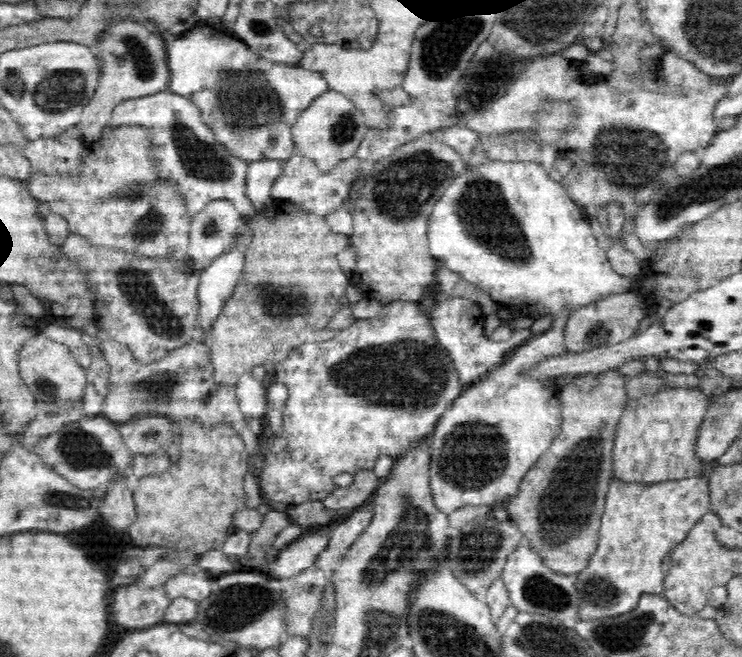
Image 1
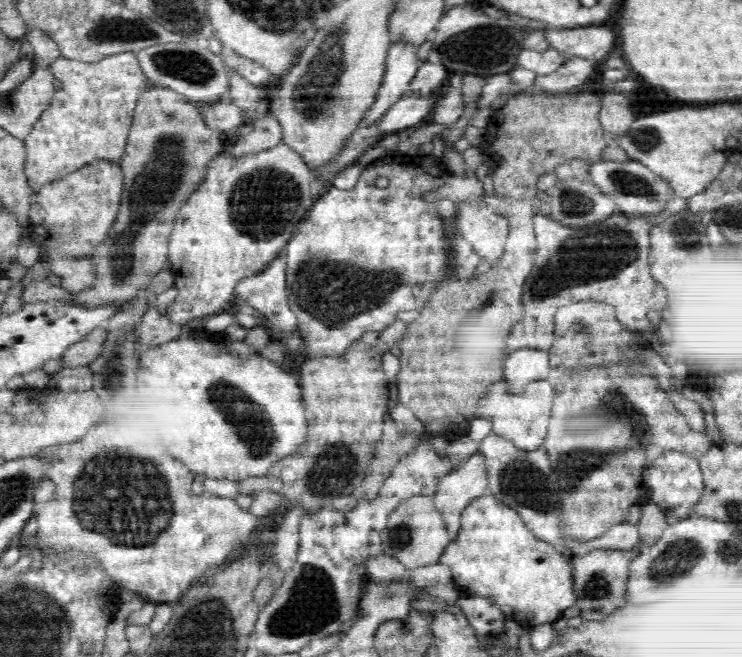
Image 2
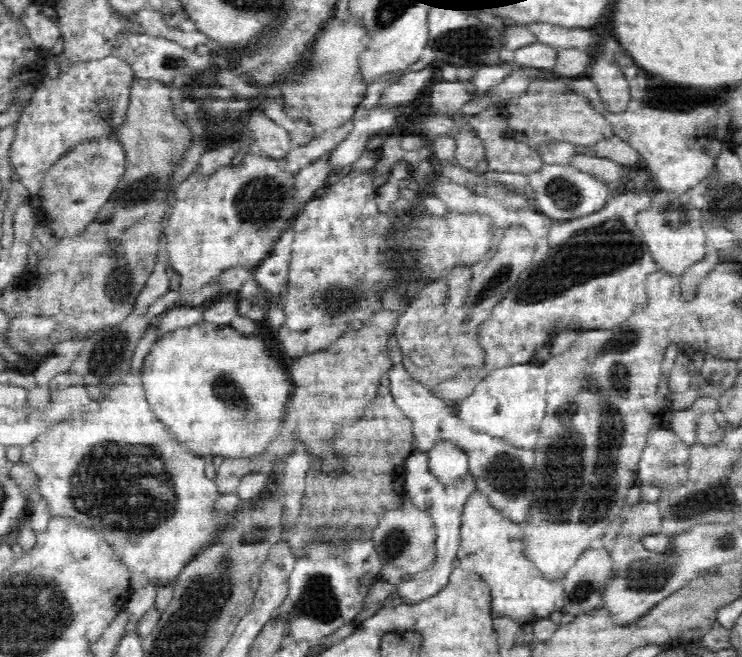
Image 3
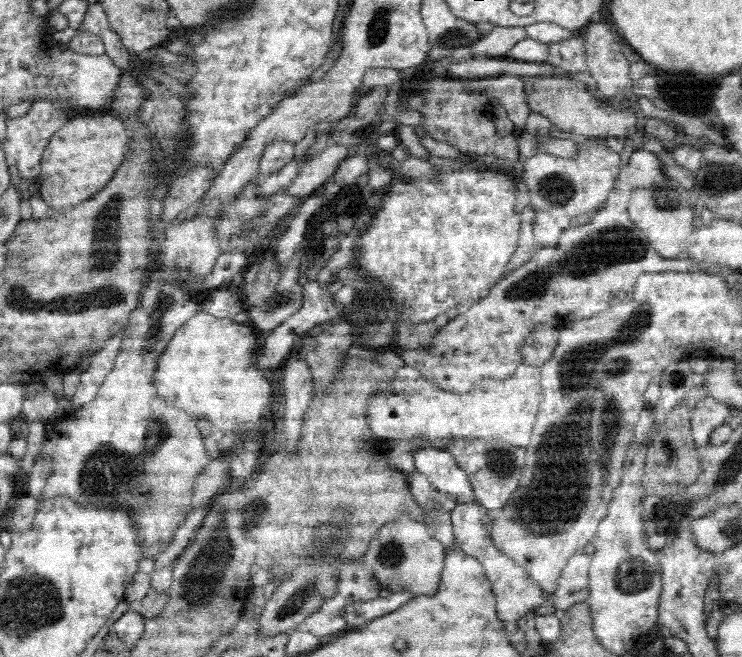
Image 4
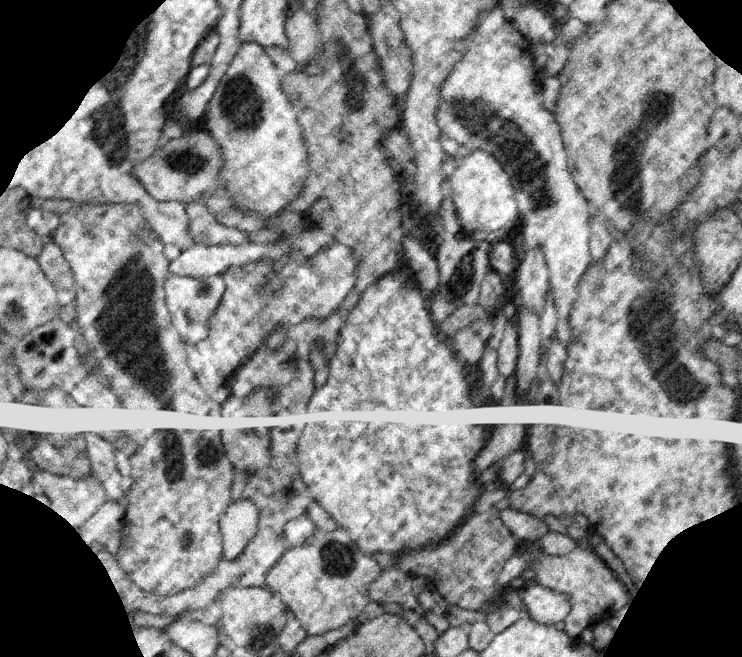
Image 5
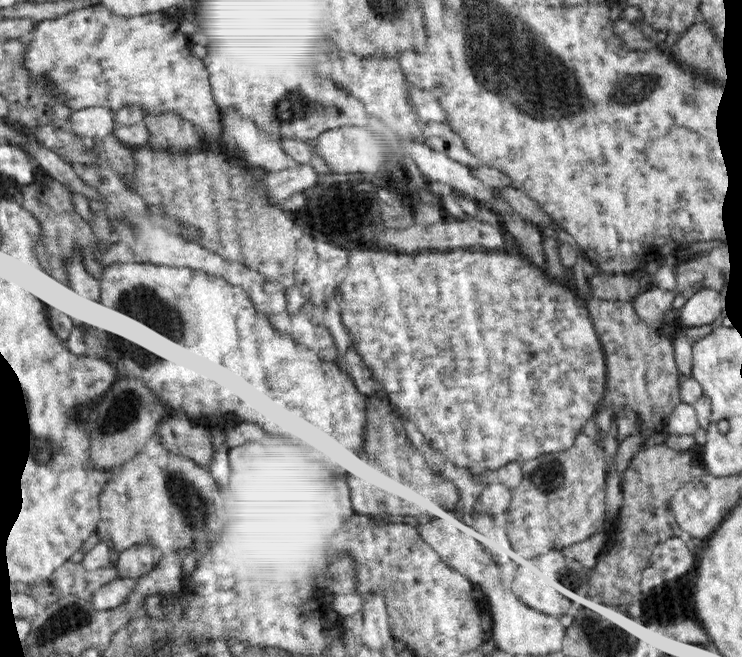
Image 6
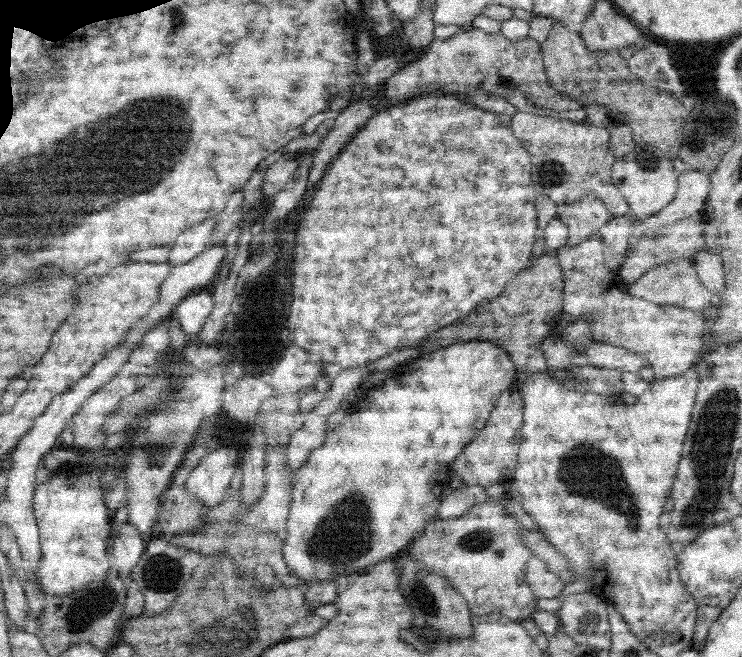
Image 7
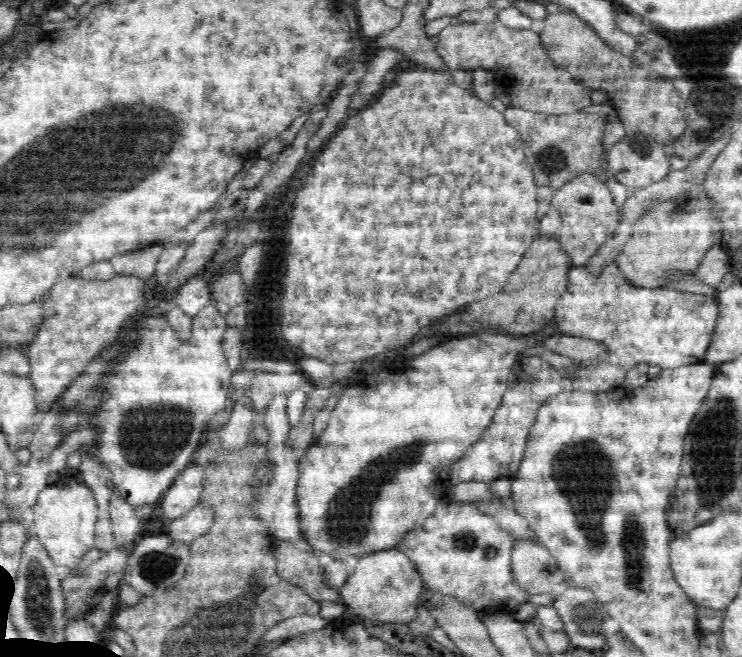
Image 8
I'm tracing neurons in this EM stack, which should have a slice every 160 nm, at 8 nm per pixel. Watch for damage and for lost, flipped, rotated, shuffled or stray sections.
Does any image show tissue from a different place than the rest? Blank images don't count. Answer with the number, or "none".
none

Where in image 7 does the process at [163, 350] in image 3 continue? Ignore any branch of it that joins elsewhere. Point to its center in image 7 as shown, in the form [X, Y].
[192, 312]

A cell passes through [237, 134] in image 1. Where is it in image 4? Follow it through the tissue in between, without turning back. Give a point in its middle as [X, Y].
[516, 596]

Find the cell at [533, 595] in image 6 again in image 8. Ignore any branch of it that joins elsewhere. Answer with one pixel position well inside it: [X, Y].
[638, 161]

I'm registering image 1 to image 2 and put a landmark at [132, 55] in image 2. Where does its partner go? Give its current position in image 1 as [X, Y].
[602, 609]

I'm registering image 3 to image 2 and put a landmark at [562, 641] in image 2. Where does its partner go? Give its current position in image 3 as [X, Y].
[562, 641]

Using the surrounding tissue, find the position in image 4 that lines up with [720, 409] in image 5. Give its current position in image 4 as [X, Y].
[180, 24]

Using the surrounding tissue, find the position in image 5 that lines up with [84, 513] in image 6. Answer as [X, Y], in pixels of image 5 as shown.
[71, 188]

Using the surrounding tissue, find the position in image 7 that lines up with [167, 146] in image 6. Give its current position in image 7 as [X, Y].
[164, 506]

